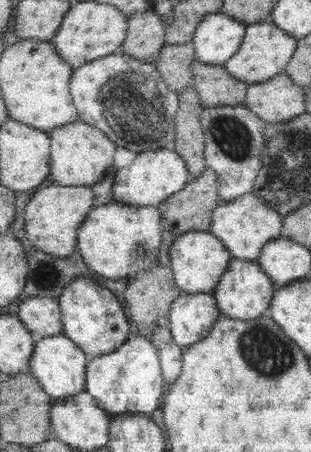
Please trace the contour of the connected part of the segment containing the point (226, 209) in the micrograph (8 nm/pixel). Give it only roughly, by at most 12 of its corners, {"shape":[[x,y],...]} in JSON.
{"shape":[[254,192],[214,209],[209,231],[256,260],[284,218]]}

